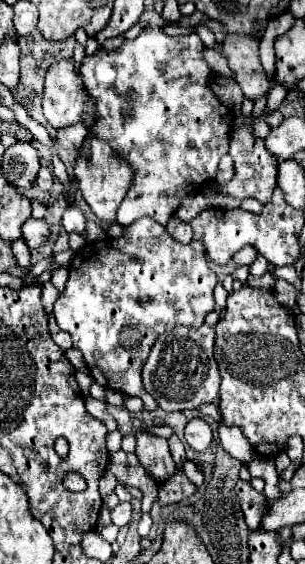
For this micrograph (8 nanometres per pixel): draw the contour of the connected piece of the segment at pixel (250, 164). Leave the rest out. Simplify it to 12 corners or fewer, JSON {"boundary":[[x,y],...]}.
{"boundary":[[253,117],[231,133],[235,177],[221,191],[269,203],[277,159],[253,135]]}

